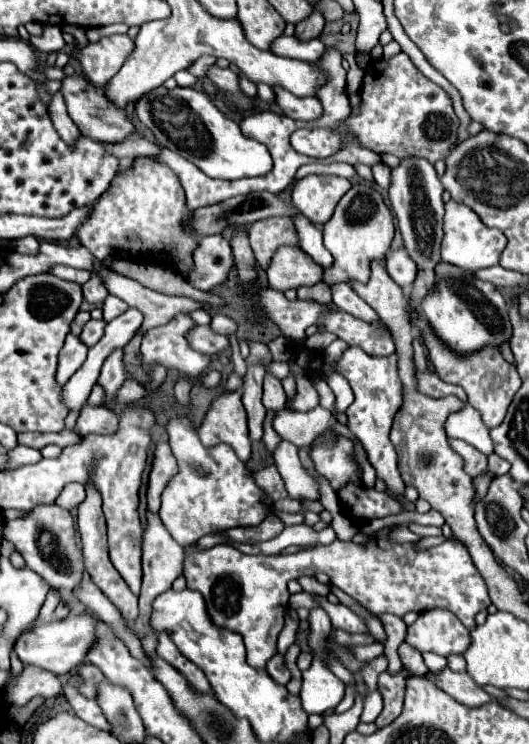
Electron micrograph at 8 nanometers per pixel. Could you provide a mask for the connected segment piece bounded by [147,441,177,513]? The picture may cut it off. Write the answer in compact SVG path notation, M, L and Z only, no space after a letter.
M159 441L153 451L153 467L149 473L149 485L147 485L147 505L153 513L159 511L161 505L161 491L165 483L177 473L177 461L171 453L171 447L167 441Z

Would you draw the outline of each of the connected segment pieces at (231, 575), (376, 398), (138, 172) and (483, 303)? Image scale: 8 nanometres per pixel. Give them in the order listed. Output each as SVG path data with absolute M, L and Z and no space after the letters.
M393 525L375 531L367 535L367 541L363 543L351 543L351 541L333 541L331 545L317 547L311 551L301 551L295 555L245 555L239 549L231 545L215 545L211 549L201 549L197 543L189 545L185 549L185 561L183 561L183 575L187 579L187 587L193 591L203 593L207 613L213 619L215 625L225 627L229 631L239 631L247 649L247 661L249 665L257 669L265 669L265 663L269 657L277 653L275 643L277 635L283 627L283 615L288 610L290 593L287 584L291 579L297 579L301 575L315 575L317 571L323 571L331 577L331 583L343 589L347 595L357 599L365 609L369 609L373 615L379 613L393 613L397 617L403 617L407 613L425 613L425 609L447 609L451 611L469 631L477 627L475 615L481 609L487 609L491 605L487 585L473 565L473 559L469 557L469 551L459 541L445 541L443 545L435 545L429 549L417 549L415 543L397 543L391 539Z
M349 347L337 363L337 371L343 373L355 393L355 401L345 411L349 417L349 429L359 437L363 443L369 463L375 467L377 477L387 483L387 491L393 495L403 495L405 483L397 471L397 451L389 439L393 415L399 411L403 403L403 385L397 375L397 357L371 357L359 347Z
M141 155L131 159L131 165L119 165L111 187L95 201L75 237L99 261L111 255L155 261L155 255L169 251L173 267L181 277L187 277L189 271L193 271L191 255L197 247L197 237L181 233L181 221L185 221L189 213L193 211L185 209L185 191L177 175L167 165L161 165L157 155Z
M437 263L437 269L433 271L437 281L437 289L433 293L427 293L421 311L425 313L429 325L435 329L435 333L455 351L455 353L473 353L479 351L485 345L499 347L503 341L511 339L511 323L509 323L509 309L499 293L499 289L493 283L481 281L473 277L471 271L457 269L449 263Z

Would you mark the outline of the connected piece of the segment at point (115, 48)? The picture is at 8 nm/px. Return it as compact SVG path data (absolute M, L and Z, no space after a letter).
M129 35L101 37L81 51L81 73L97 89L101 89L133 53L135 41Z

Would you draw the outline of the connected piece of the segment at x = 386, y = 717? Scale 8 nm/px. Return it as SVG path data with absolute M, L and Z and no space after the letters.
M401 669L399 673L391 675L389 671L383 671L379 675L379 693L383 697L383 713L377 717L377 727L389 725L393 719L401 715L403 709L403 693L405 693L405 679L413 673L409 669Z

